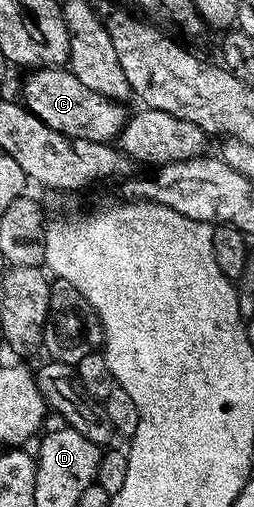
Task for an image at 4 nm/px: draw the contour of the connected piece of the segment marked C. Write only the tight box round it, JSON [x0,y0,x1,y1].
[22,66,126,143]

